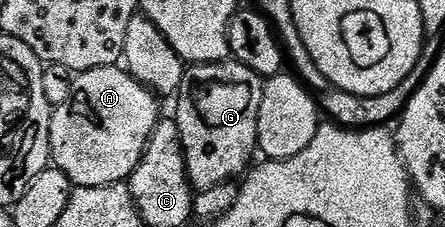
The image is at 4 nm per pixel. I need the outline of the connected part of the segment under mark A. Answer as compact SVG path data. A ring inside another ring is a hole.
M120 66L82 71L73 80L71 97L53 108L49 154L57 167L79 187L125 183L136 169L163 112L158 96Z

